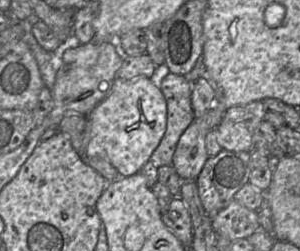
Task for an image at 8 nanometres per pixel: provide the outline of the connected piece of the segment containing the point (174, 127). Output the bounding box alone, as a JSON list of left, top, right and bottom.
[149,72,195,168]

